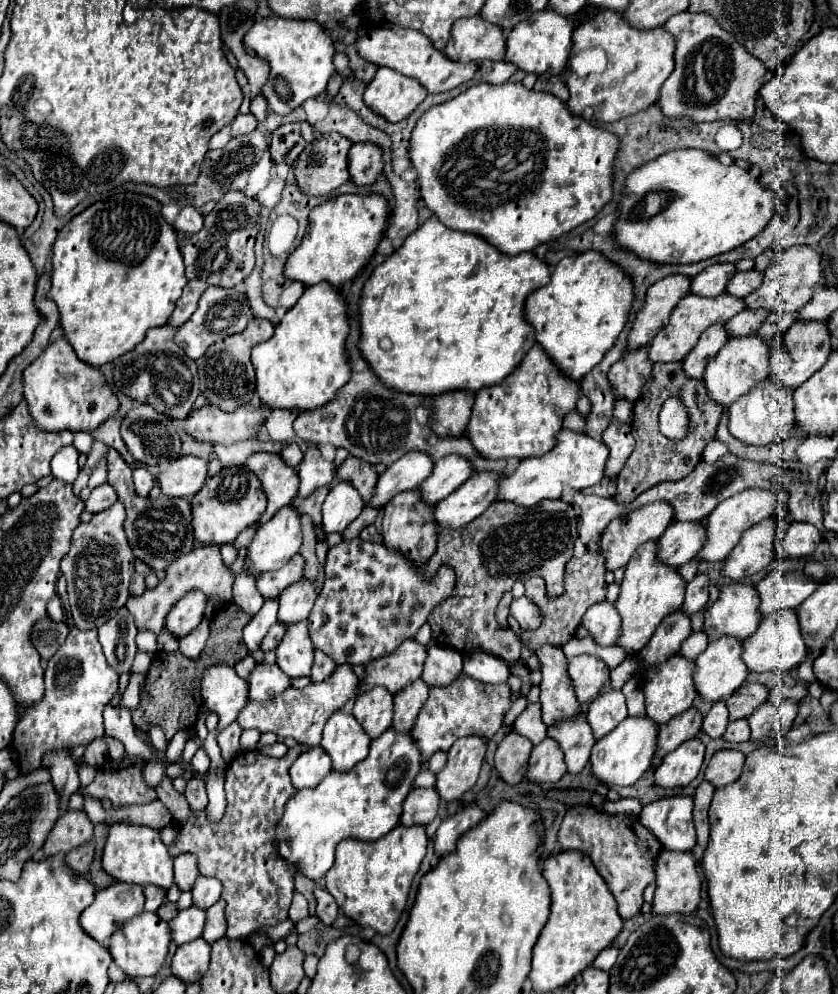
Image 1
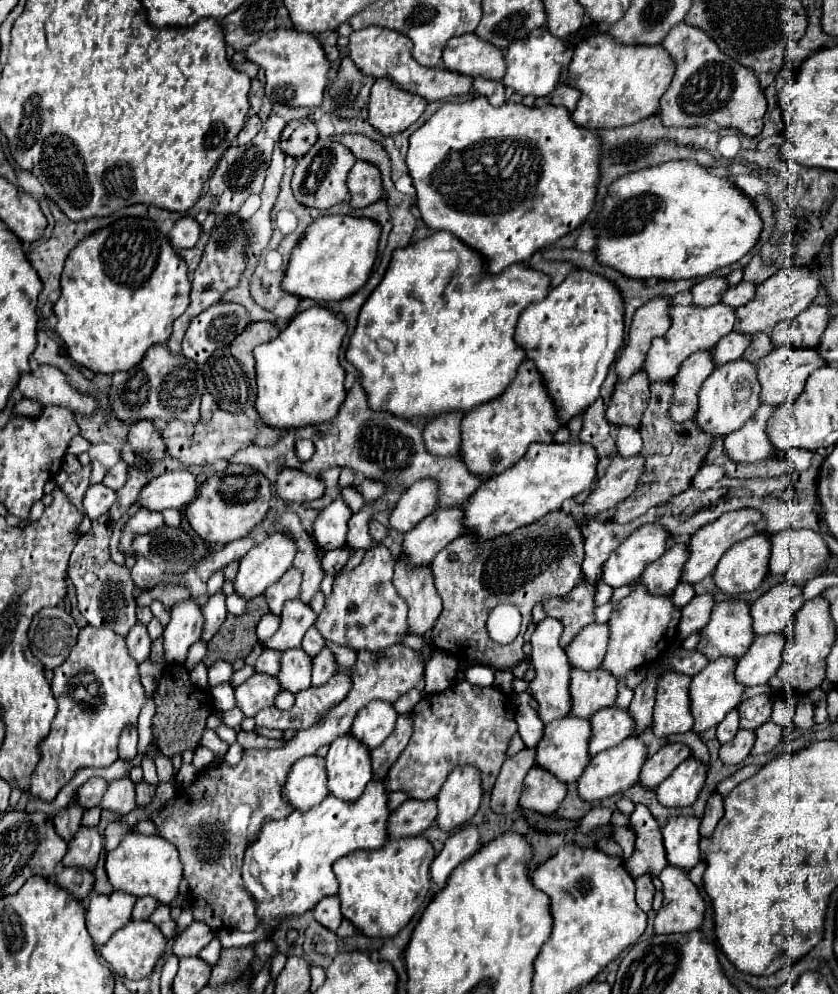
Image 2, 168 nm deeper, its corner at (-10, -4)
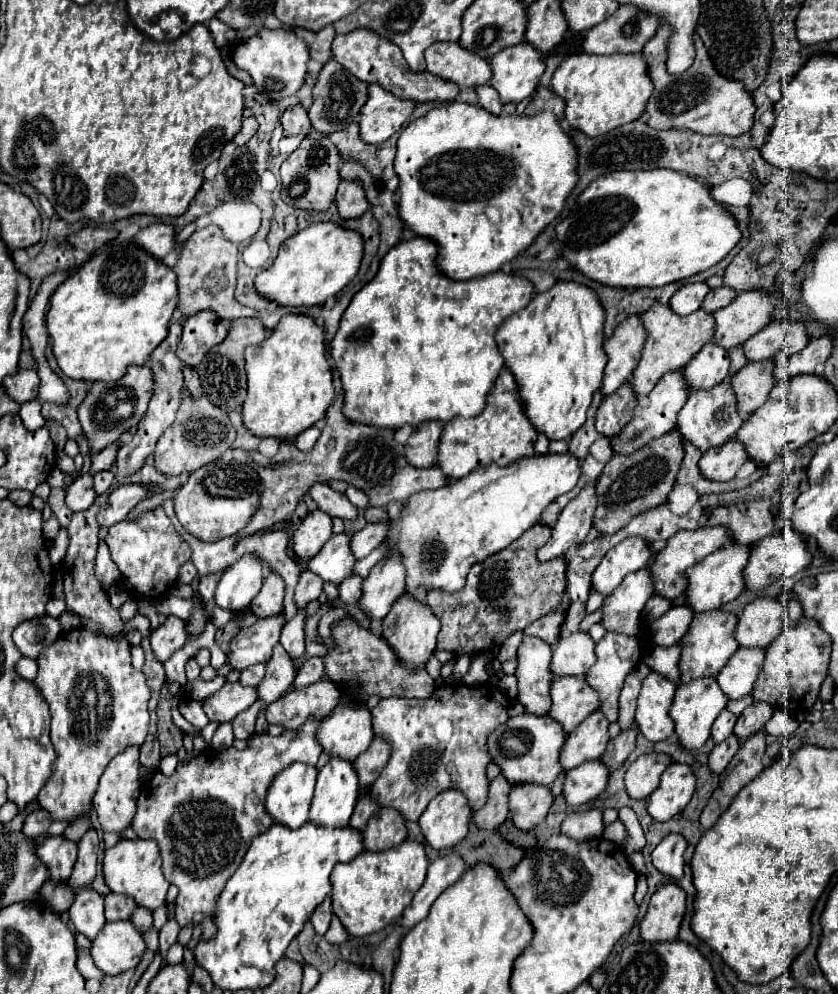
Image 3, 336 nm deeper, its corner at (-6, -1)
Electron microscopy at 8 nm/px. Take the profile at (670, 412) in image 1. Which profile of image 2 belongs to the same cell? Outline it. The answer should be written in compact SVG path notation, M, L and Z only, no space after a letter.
M710 351L690 355L678 375L674 377L674 403L670 407L670 415L676 423L684 423L694 417L694 409L698 409L698 393L704 379L716 369L710 361Z

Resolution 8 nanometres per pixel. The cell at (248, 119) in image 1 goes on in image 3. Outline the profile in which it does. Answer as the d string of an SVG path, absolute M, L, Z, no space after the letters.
M254 116L244 118L240 132L234 136L232 142L234 142L236 146L244 146L244 144L246 144L254 134L256 134L256 130L258 130L258 122L256 122L256 118L254 118Z

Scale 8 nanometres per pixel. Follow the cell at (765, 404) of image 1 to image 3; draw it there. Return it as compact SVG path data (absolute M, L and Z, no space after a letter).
M734 438L728 440L724 446L716 446L714 450L708 450L706 454L702 454L698 468L700 474L708 480L718 480L718 482L728 482L734 478L736 470L748 460L746 450L742 448L742 444Z

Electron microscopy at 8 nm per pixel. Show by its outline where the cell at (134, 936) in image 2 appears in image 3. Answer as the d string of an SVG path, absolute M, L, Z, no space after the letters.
M130 920L106 922L106 926L92 940L92 960L98 970L106 976L122 974L136 968L146 950L142 934L132 926Z

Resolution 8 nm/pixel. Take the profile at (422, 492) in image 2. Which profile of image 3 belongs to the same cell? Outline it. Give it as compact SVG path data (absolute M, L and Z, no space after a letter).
M378 522L378 524L366 524L360 532L356 532L350 540L350 550L354 550L354 556L360 560L368 556L374 548L380 546L380 542L386 538L388 532L388 522Z

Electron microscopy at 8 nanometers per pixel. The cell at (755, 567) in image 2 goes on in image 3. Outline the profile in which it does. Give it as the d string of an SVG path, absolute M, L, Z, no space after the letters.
M732 542L732 544L724 544L718 552L710 554L700 564L686 570L686 580L688 580L688 586L684 590L686 606L690 606L694 612L710 612L710 610L718 610L722 604L732 602L734 598L738 598L740 592L744 590L742 570L748 562L748 556L750 556L748 546L738 546Z

